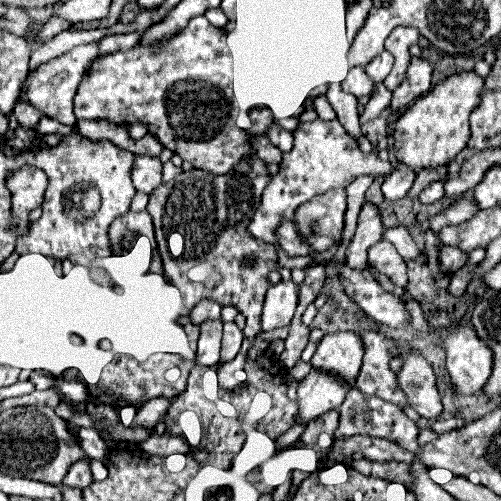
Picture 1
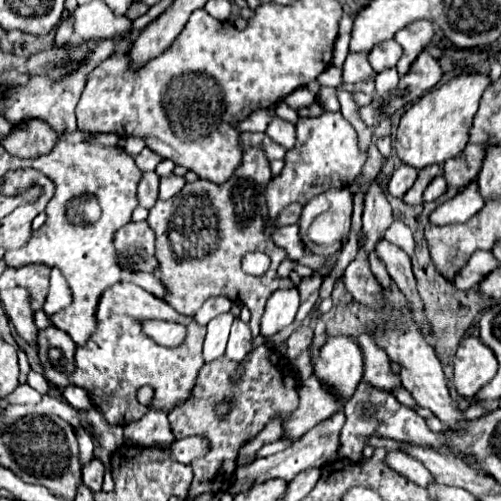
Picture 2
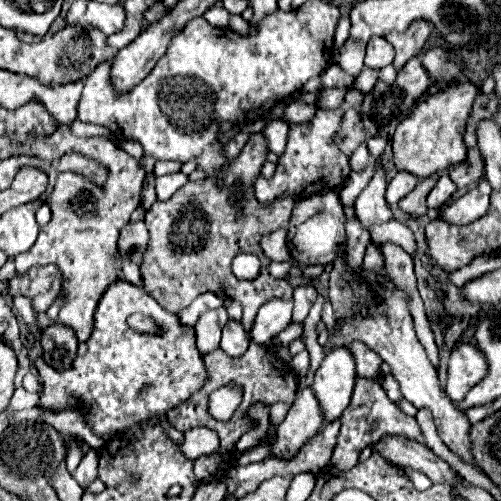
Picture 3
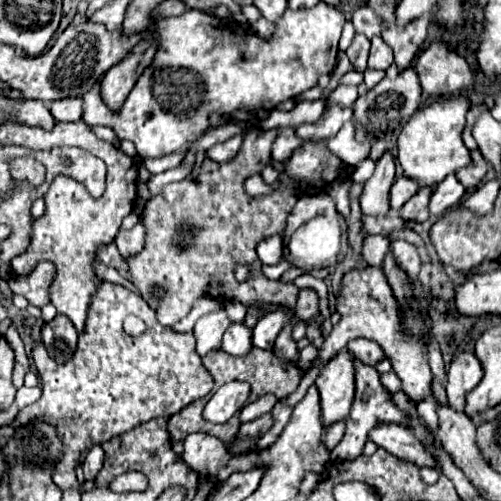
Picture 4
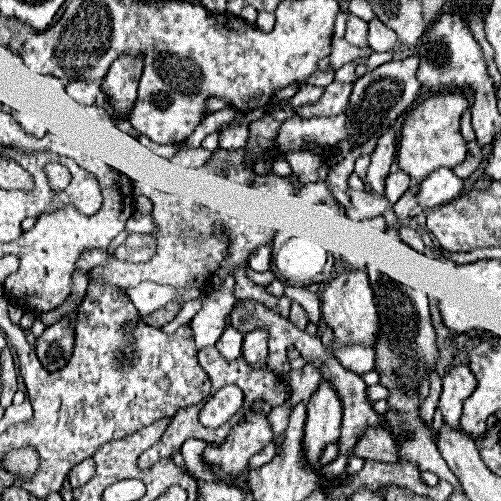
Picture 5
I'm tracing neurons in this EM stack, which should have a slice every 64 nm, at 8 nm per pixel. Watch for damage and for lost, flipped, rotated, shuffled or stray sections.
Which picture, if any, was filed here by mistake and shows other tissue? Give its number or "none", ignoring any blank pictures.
none

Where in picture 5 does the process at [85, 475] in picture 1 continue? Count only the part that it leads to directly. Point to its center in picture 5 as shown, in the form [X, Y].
[82, 473]

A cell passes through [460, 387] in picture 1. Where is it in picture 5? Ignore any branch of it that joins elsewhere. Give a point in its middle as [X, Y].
[460, 384]

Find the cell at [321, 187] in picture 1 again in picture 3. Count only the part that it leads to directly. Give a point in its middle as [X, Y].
[311, 161]

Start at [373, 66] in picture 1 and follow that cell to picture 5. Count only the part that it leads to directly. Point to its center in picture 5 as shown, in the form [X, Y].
[380, 39]

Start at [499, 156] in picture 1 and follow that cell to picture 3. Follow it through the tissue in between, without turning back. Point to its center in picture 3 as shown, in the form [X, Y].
[469, 173]

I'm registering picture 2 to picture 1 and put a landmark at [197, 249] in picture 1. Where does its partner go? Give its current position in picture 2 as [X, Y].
[204, 255]

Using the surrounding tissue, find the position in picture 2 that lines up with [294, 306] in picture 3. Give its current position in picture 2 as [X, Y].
[297, 302]

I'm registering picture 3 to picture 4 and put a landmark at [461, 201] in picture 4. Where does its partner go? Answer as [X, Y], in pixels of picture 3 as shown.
[452, 201]

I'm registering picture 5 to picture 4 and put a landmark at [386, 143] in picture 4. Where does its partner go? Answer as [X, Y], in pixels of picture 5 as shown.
[386, 130]

